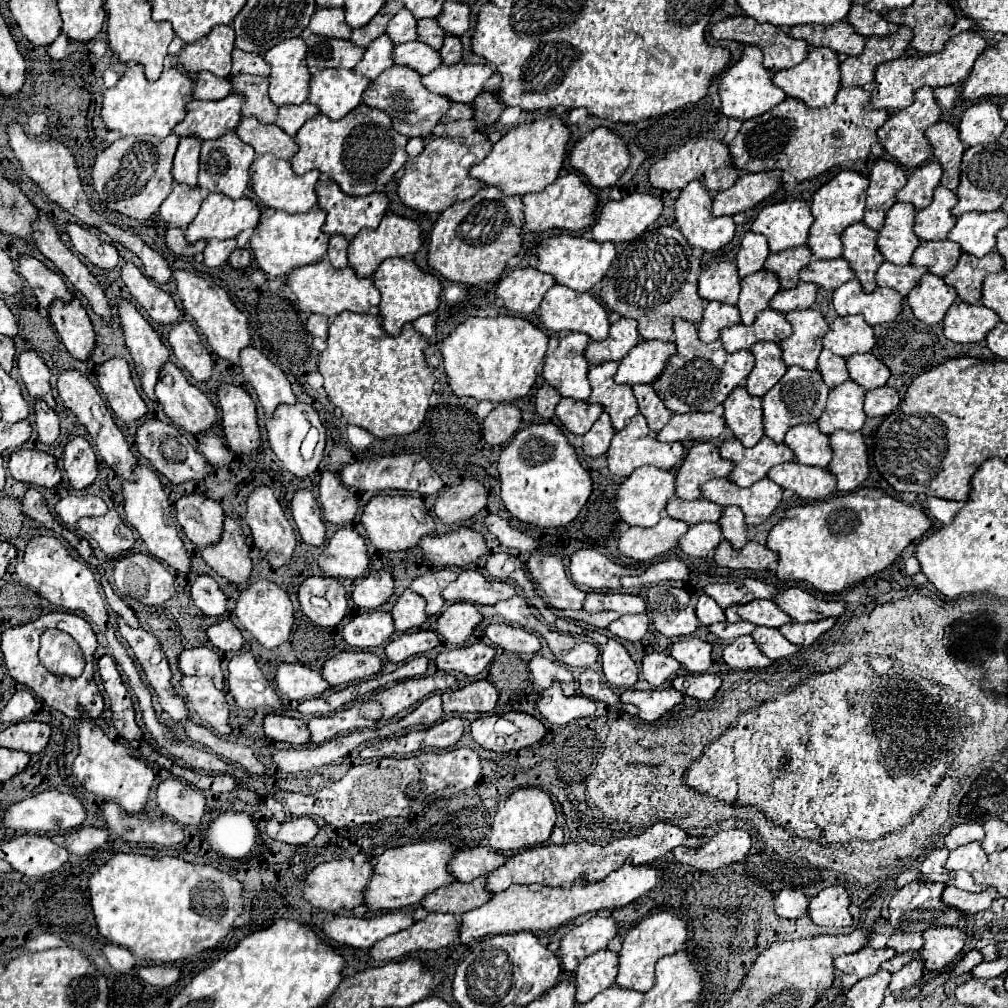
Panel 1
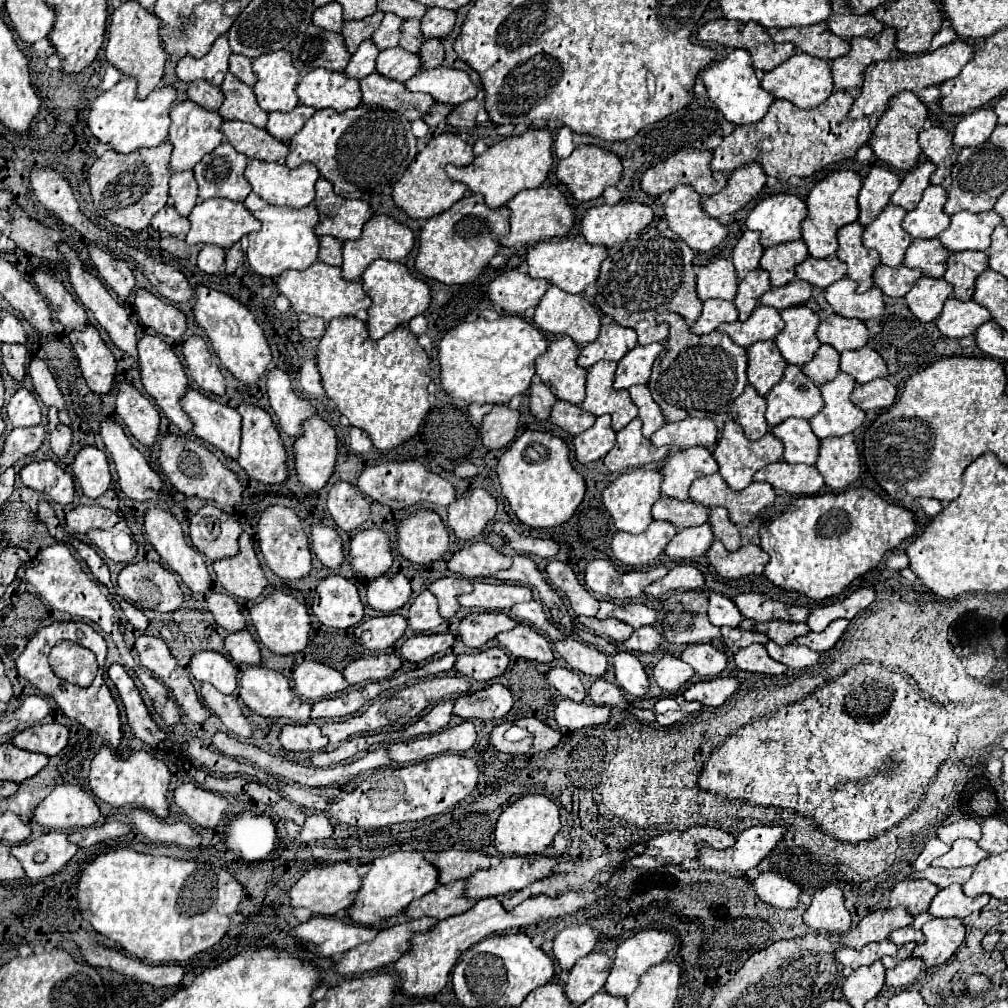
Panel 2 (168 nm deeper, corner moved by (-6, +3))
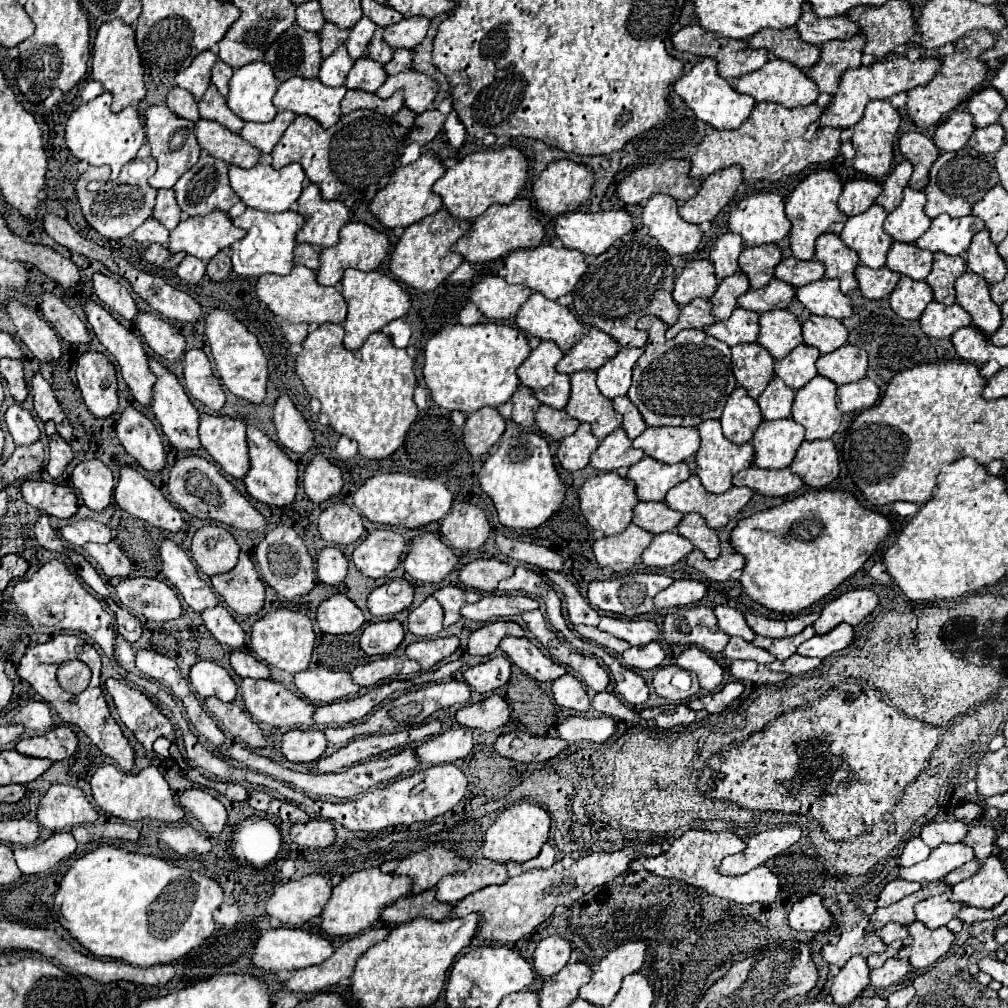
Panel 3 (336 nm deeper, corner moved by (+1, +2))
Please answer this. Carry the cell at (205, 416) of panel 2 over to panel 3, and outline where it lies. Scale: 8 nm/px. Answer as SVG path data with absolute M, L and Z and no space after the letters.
M200 414L200 440L220 468L236 480L250 470L246 424L236 418Z

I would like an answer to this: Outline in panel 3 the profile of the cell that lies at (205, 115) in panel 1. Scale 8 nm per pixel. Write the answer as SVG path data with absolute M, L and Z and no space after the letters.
M150 106L150 108L144 110L142 118L144 118L144 128L146 128L146 138L148 138L148 144L150 144L150 156L158 164L156 174L148 182L156 190L160 190L160 188L170 190L170 188L174 188L178 178L184 172L188 172L196 164L196 160L200 158L202 148L196 142L194 124L190 120L182 120L182 118L174 116L166 106Z

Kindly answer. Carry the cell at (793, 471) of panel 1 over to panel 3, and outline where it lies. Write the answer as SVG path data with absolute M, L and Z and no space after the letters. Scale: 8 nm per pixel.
M750 466L748 470L734 474L732 484L748 486L752 492L758 492L762 496L788 496L798 488L802 488L804 482L790 468L762 470L762 468Z

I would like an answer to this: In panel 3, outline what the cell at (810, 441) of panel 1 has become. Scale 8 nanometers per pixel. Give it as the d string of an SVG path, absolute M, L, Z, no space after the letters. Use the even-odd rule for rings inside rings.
M792 418L772 422L762 420L752 438L754 446L752 464L758 468L786 468L794 460L796 450L802 442L804 442L804 428ZM774 464L786 464L786 466L774 466Z

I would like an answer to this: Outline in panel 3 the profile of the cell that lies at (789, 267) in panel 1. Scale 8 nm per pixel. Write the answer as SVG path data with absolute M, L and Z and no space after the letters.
M764 244L754 248L744 248L738 258L740 270L748 276L752 288L762 288L770 278L774 278L774 268L782 260L780 248L776 244Z

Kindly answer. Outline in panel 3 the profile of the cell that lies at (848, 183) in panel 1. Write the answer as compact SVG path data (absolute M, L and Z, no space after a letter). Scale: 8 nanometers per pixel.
M820 170L820 172L812 172L808 178L804 178L794 188L794 192L788 196L786 216L792 222L788 238L790 238L790 250L798 260L814 258L814 242L820 234L826 234L826 232L840 234L844 222L848 220L848 216L844 212L840 212L836 206L840 192L842 192L842 184L840 184L838 176L832 170Z

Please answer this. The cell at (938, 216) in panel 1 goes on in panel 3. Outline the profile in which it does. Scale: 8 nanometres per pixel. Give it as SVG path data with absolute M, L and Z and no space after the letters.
M906 188L902 194L902 202L898 208L894 208L886 220L884 220L884 230L898 242L912 244L916 242L930 226L930 218L924 214L924 204L926 196L920 190Z

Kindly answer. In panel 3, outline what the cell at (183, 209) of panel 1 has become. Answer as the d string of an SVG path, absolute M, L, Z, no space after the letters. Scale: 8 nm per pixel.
M148 218L140 228L136 228L132 232L132 238L138 242L138 244L162 244L162 246L168 246L168 238L170 238L170 232L166 232L166 228L162 228L162 224L158 224L158 220L154 218Z

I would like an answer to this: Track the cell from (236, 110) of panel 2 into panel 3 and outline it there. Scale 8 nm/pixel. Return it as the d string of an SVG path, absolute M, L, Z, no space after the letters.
M210 86L206 90L206 94L202 96L202 100L198 102L198 110L200 110L200 116L204 120L214 120L218 124L222 124L224 128L228 128L230 132L238 132L244 124L242 118L238 118L228 106L226 106L226 100L218 94L218 90L214 86Z

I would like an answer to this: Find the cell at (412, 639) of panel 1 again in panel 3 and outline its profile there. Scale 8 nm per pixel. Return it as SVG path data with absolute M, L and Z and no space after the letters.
M450 636L450 638L432 638L432 640L420 640L416 644L410 644L406 648L406 656L414 658L420 662L422 670L428 670L454 654L460 648L460 638Z

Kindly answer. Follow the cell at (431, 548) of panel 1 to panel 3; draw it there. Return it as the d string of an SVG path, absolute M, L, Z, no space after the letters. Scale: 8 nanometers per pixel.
M490 558L490 560L476 560L466 564L458 576L462 584L488 594L498 588L500 580L510 578L512 574L514 574L514 568L510 564Z

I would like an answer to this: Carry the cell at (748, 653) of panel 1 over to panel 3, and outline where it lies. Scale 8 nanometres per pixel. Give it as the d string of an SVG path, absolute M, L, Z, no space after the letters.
M734 660L730 672L736 680L750 680L756 684L776 684L788 678L784 672L770 672L766 666L750 660Z

